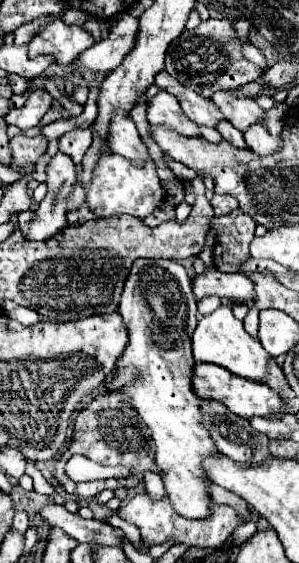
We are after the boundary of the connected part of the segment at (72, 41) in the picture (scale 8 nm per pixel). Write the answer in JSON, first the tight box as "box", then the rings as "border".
{"box":[30,20,94,68],"border":[[[54,20],[44,30],[32,38],[30,56],[50,54],[54,56],[54,62],[62,68],[72,66],[76,58],[94,46],[94,38],[84,32],[80,26],[66,26],[62,20]]]}

